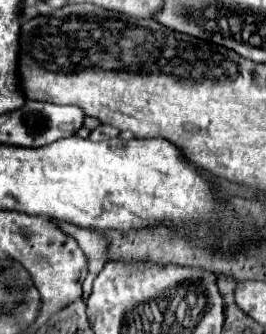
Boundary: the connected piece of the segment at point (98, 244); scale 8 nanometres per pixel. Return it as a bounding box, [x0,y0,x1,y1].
[54,220,108,301]

